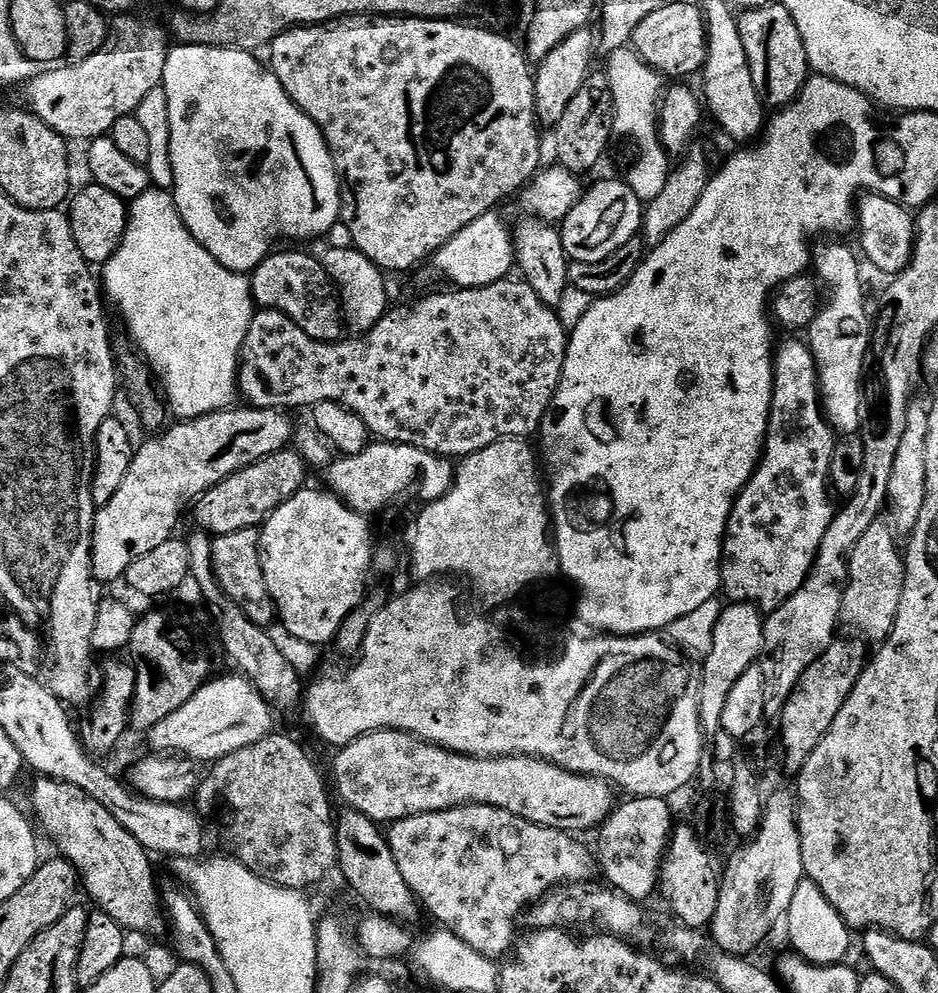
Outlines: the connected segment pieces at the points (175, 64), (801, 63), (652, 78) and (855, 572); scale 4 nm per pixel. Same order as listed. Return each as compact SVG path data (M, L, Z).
M176 44L175 47L169 51L166 58L166 70L164 71L164 83L162 87L166 90L166 98L170 102L170 162L174 170L174 182L172 183L170 192L174 194L174 202L178 206L178 214L182 214L182 222L186 222L186 226L190 230L190 234L194 234L196 239L207 252L222 266L226 266L226 270L231 272L242 272L251 274L254 269L262 263L267 256L271 256L276 244L279 240L312 240L315 236L320 238L327 237L331 227L340 219L340 180L336 177L336 167L332 161L332 151L326 146L323 134L318 130L318 126L310 117L302 111L302 109L290 99L286 94L286 90L282 90L282 82L278 82L278 78L264 65L256 61L257 57L250 52L243 52L242 50L230 50L229 48L219 48L218 46L202 46L201 44Z
M774 2L770 6L741 11L738 19L742 46L746 46L746 58L750 58L750 74L754 74L754 86L765 109L779 110L794 103L808 81L810 69L802 34L798 34L790 10L786 10L782 2Z
M620 48L607 57L606 71L610 78L610 90L616 107L615 131L624 136L629 136L640 147L640 153L632 164L632 169L626 175L627 183L633 186L640 184L653 184L659 186L666 182L670 171L669 153L660 145L658 121L660 118L660 105L662 93L666 84L661 73L651 68L646 61L641 60L635 51L628 48Z
M881 518L874 522L874 526L870 526L866 530L866 534L862 534L862 539L856 543L850 554L848 585L844 588L840 619L845 625L848 623L850 627L857 628L861 632L857 633L868 642L871 640L887 641L894 622L898 618L898 606L902 602L902 594L904 593L904 556L901 545L899 548L896 545L896 540L898 540L898 536L892 524L887 519Z

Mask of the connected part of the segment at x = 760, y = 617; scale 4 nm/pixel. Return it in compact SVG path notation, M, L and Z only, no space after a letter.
M729 603L714 626L714 646L710 654L702 660L702 679L700 681L700 725L705 733L713 734L721 729L722 709L730 689L738 683L738 678L750 670L764 654L765 613L755 604Z

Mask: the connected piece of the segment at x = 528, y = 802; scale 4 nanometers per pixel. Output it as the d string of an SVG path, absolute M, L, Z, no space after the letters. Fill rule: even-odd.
M371 732L343 745L337 752L340 753L332 764L332 776L336 779L335 795L340 795L351 811L366 814L366 818L381 826L418 814L450 810L463 804L489 804L538 826L584 834L580 832L587 828L599 829L614 809L614 788L607 780L567 772L548 760L539 760L537 756L467 756L440 748L437 744L427 744L409 732Z

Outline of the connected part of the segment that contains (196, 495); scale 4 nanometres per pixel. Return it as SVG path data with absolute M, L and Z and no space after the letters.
M233 406L225 408L223 412L173 423L173 428L169 427L159 438L148 438L152 440L146 441L141 448L139 445L133 451L130 470L126 478L122 478L122 486L118 486L114 498L110 498L106 506L96 510L92 531L93 577L104 584L112 584L115 580L123 581L130 566L134 566L134 562L138 562L142 554L150 554L150 550L162 546L162 542L173 539L175 532L172 531L188 503L191 505L198 501L204 493L235 472L266 459L268 455L287 449L292 444L292 420L288 416L291 415L275 408Z

